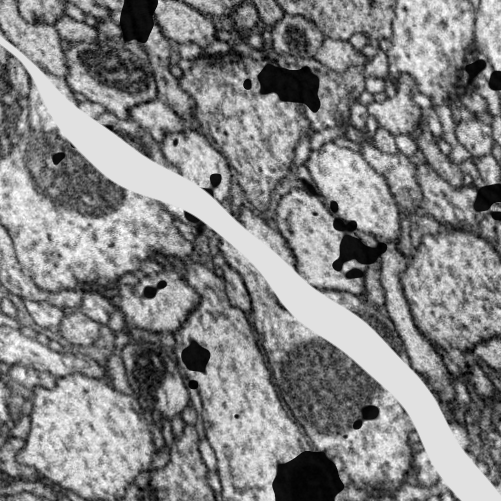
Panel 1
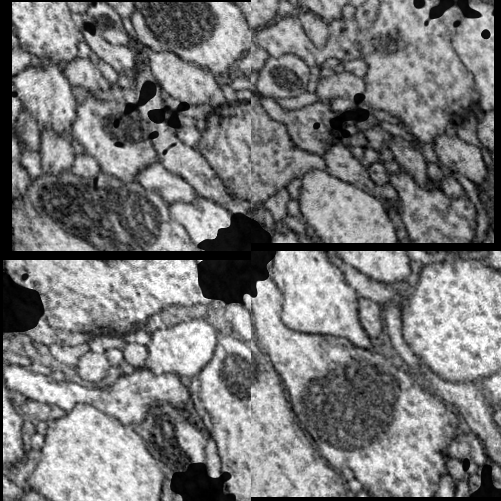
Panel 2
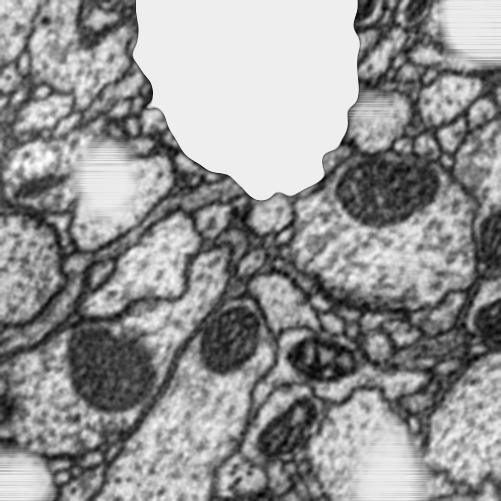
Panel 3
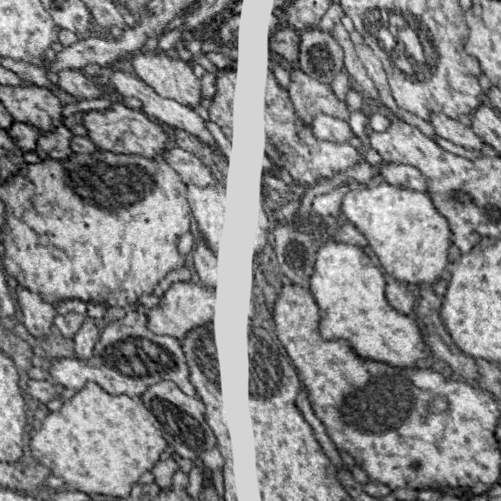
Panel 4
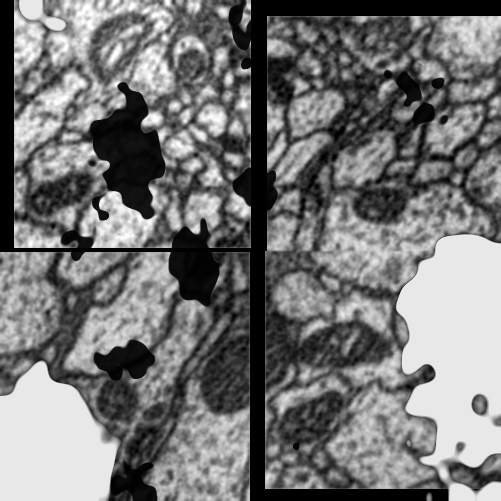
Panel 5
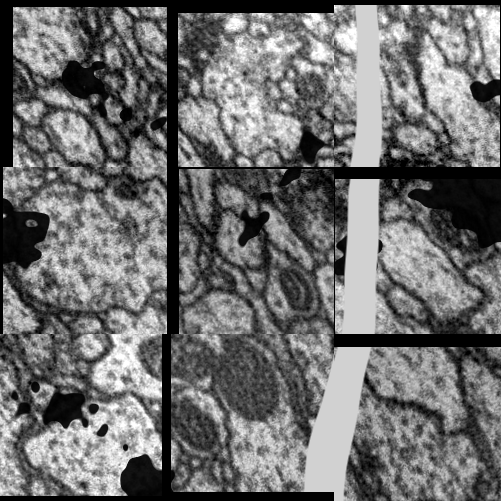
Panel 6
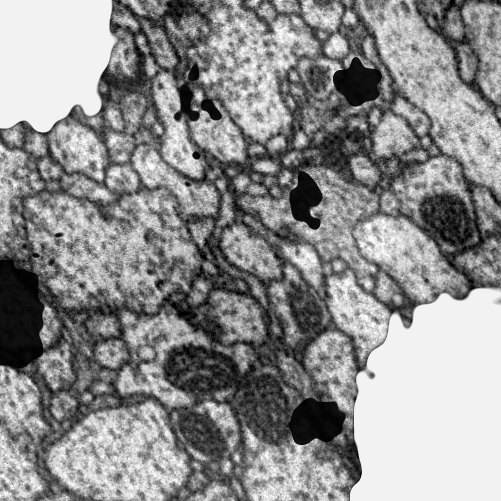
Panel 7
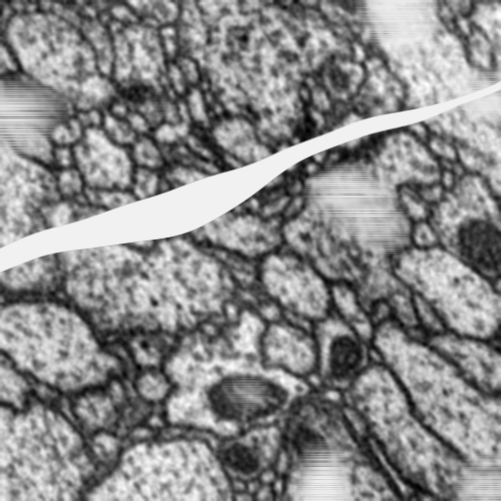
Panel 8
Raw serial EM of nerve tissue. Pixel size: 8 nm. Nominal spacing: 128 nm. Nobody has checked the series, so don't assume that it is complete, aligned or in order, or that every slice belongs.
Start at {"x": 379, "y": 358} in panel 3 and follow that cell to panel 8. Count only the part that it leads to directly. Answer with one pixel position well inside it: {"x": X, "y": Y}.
{"x": 153, "y": 386}

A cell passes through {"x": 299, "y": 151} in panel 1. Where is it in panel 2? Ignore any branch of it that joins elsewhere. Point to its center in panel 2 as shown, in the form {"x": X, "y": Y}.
{"x": 278, "y": 205}

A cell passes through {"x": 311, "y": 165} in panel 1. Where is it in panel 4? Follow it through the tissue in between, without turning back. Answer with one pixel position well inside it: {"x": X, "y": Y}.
{"x": 412, "y": 241}

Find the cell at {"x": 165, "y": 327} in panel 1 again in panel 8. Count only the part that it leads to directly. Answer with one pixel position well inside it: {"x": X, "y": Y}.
{"x": 288, "y": 346}

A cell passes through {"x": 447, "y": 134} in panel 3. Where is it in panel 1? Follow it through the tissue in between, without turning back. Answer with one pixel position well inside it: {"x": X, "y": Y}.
{"x": 14, "y": 72}

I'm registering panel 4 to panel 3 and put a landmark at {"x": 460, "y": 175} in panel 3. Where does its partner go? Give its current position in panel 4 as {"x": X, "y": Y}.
{"x": 11, "y": 158}

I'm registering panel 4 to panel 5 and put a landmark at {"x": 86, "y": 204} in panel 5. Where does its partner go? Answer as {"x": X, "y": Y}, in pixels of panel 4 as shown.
{"x": 452, "y": 221}

